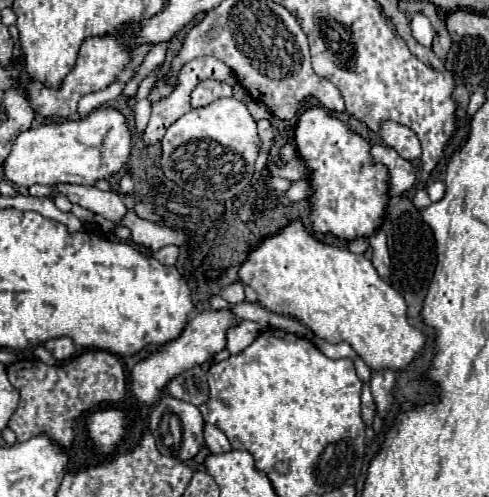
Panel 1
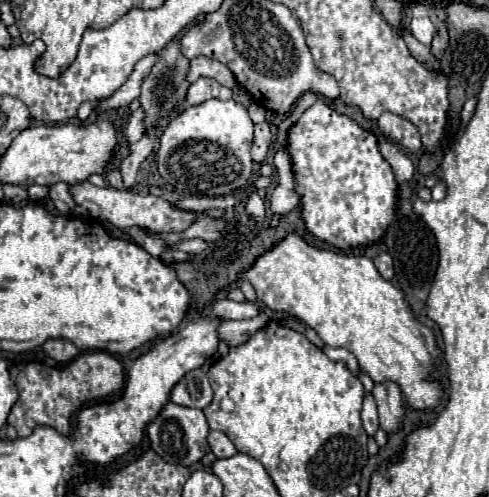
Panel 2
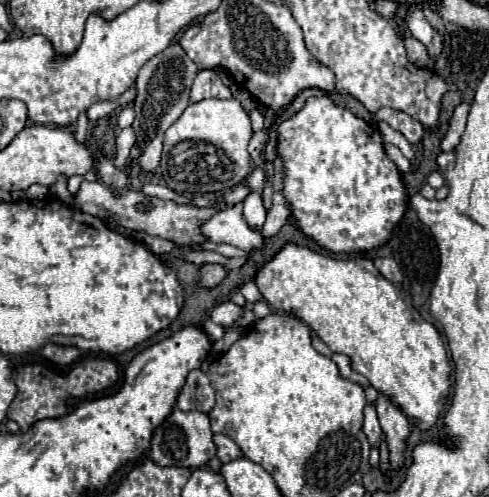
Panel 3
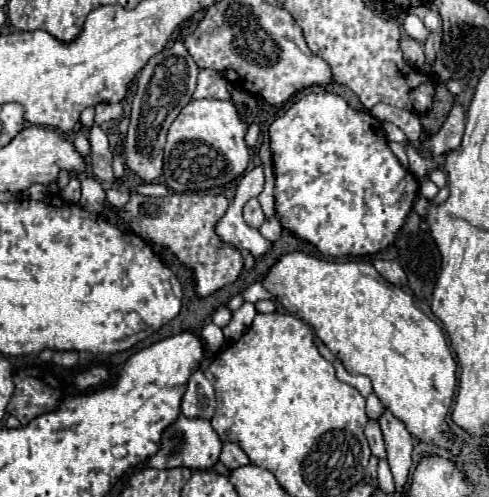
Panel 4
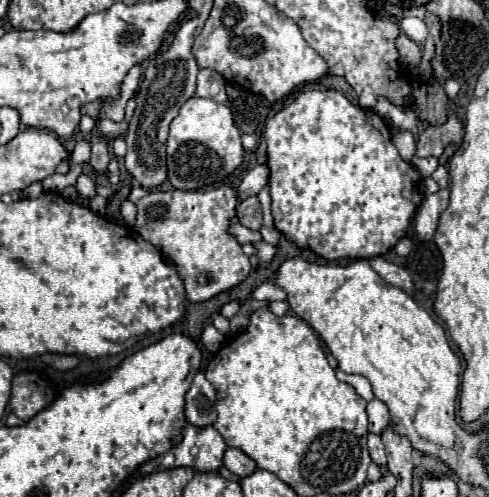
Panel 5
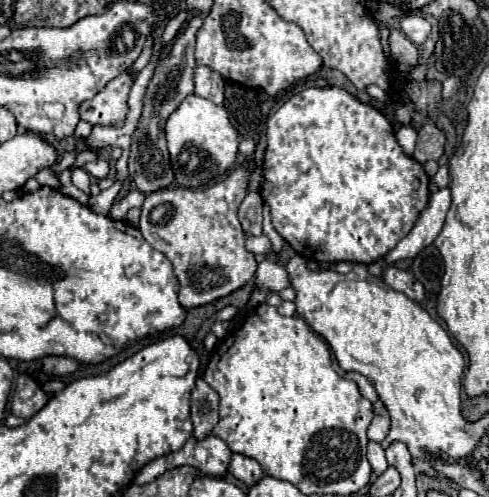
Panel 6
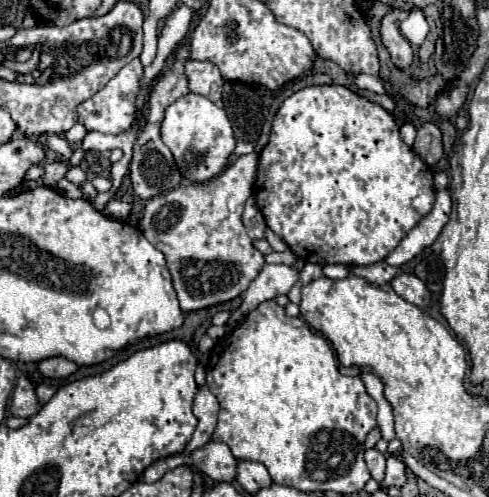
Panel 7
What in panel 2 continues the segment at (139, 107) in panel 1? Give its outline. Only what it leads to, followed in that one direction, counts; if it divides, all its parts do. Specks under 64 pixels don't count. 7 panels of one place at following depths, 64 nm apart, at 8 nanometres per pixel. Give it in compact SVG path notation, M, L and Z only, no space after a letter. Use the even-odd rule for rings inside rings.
M138 108L138 110L132 114L132 118L128 120L126 130L124 130L124 140L126 140L128 144L134 144L134 142L138 142L138 140L142 138L142 130L144 130L142 120L144 120L144 110Z

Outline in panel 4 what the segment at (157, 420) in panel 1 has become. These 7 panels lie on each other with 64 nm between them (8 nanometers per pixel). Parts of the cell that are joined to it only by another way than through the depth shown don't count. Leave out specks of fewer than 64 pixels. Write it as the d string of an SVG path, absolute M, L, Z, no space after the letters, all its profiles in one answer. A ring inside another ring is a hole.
M180 416L176 420L176 424L172 424L170 428L164 430L160 450L158 450L156 456L152 456L146 462L146 466L158 468L158 470L160 468L176 468L176 466L186 466L186 468L192 468L192 470L208 470L218 462L220 452L222 452L222 440L212 430L208 420Z

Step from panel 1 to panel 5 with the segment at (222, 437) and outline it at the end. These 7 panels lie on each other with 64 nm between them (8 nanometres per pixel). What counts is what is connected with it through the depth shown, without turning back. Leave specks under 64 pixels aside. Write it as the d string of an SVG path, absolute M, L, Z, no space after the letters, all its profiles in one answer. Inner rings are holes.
M228 448L228 450L226 450L224 466L226 466L232 474L236 474L238 478L246 478L246 476L254 474L256 468L258 468L256 462L254 462L250 456L246 456L244 452L240 452L240 450L236 450L236 448Z

